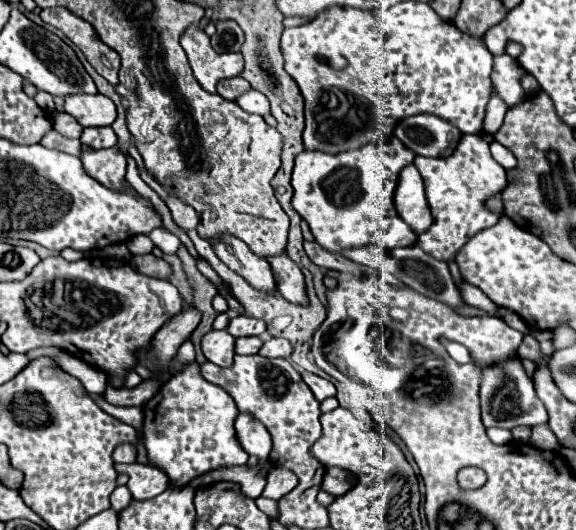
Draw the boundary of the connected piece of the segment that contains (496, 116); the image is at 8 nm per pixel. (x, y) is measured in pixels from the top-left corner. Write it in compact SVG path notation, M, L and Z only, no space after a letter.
M496 91L492 93L492 99L490 99L490 103L488 103L488 111L486 111L486 119L484 119L484 131L486 133L496 133L498 131L498 127L500 127L500 123L502 123L502 119L504 119L504 113L508 111L508 107L506 107L506 103L496 95Z

